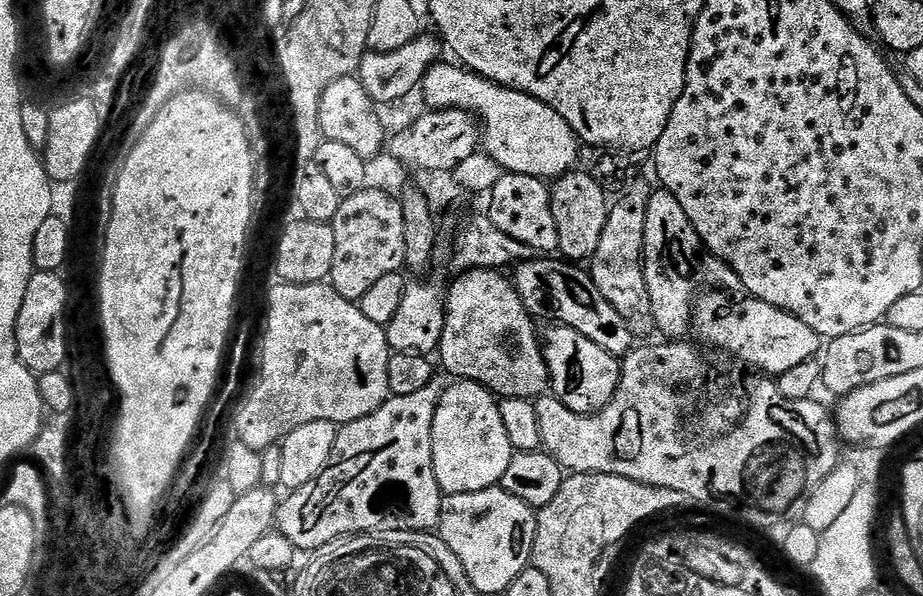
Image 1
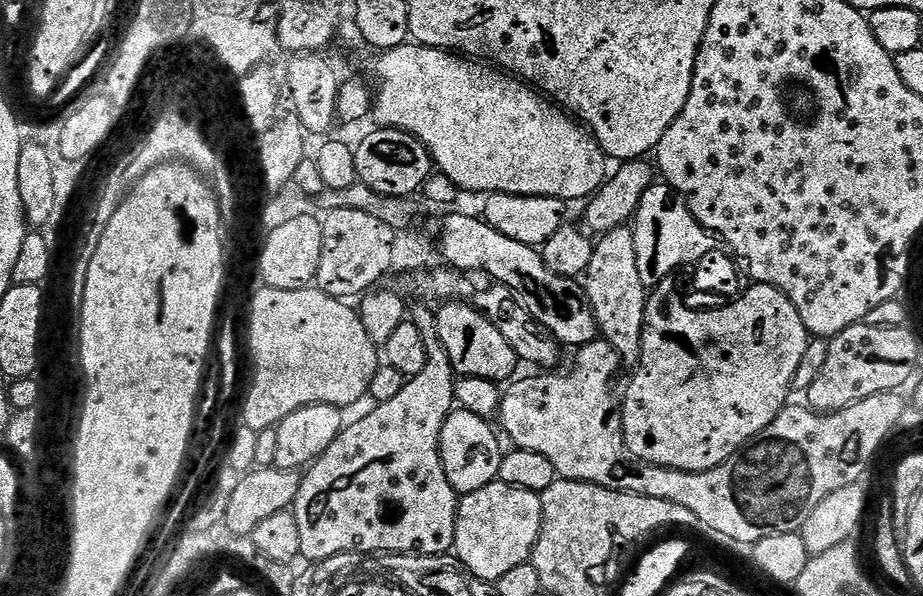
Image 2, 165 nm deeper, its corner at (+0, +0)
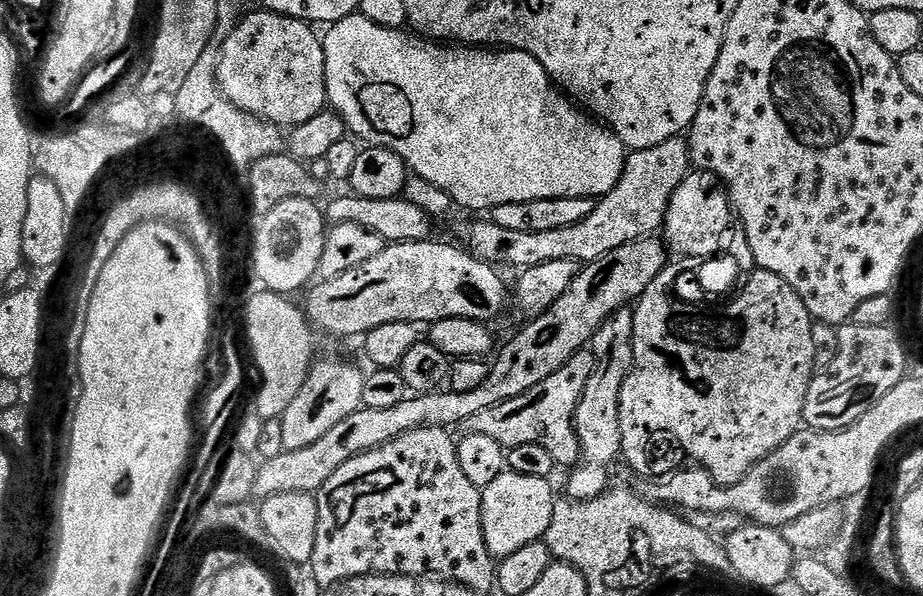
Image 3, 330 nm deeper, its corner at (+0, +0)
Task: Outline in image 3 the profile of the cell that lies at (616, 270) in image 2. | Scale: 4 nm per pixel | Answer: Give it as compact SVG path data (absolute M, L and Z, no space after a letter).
M625 306L606 320L592 335L590 351L596 360L590 382L580 395L576 407L576 437L580 440L580 463L571 469L567 499L593 500L609 491L608 467L621 455L622 426L620 425L620 399L622 386L632 372L634 362L633 309Z

